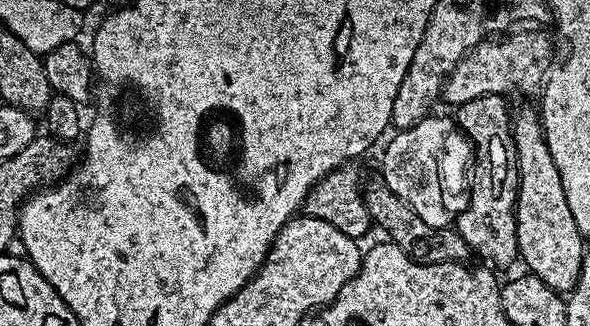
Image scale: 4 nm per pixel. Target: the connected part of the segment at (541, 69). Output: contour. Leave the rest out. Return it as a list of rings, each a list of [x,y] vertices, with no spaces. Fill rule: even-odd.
[[[515,29],[502,37],[491,37],[478,43],[451,71],[443,85],[442,98],[458,105],[482,95],[511,97],[514,91],[538,96],[553,66],[551,43],[546,33],[539,30],[543,29]]]

